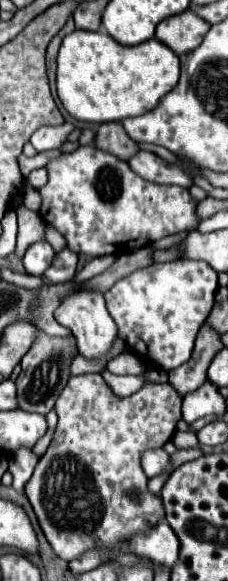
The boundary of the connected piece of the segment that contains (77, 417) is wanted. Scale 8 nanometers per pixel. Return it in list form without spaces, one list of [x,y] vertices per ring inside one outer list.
[[[81,374],[69,378],[63,394],[59,394],[55,402],[55,412],[59,416],[55,436],[27,482],[27,498],[55,554],[69,562],[89,548],[119,546],[127,536],[155,526],[163,514],[163,506],[161,498],[147,490],[149,478],[143,472],[141,454],[157,448],[157,444],[167,444],[175,432],[175,424],[181,418],[181,396],[173,386],[145,382],[139,392],[119,398],[111,392],[101,374]]]

